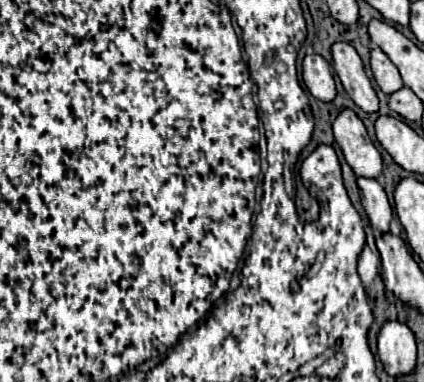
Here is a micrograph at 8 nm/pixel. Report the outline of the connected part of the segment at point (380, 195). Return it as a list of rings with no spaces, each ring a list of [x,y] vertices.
[[[359,178],[357,184],[359,184],[359,190],[361,190],[361,202],[363,202],[363,208],[369,216],[371,226],[379,232],[389,232],[393,210],[389,206],[389,200],[385,196],[381,182]]]

